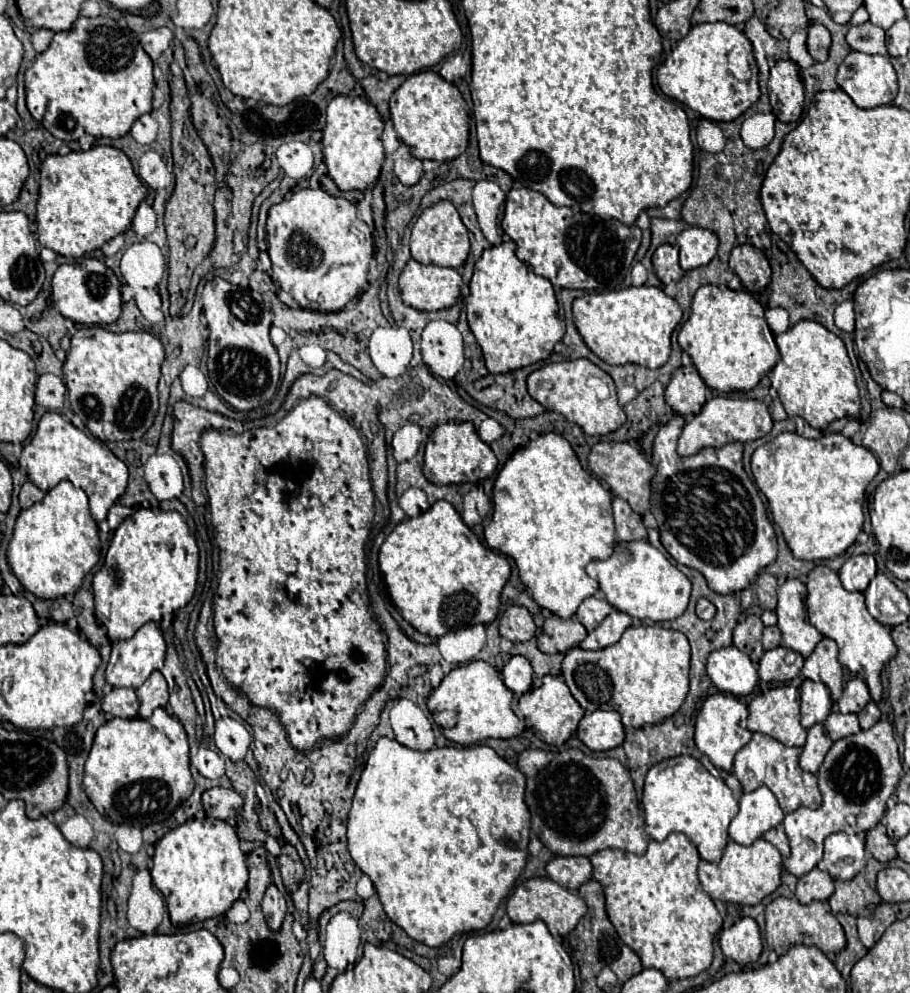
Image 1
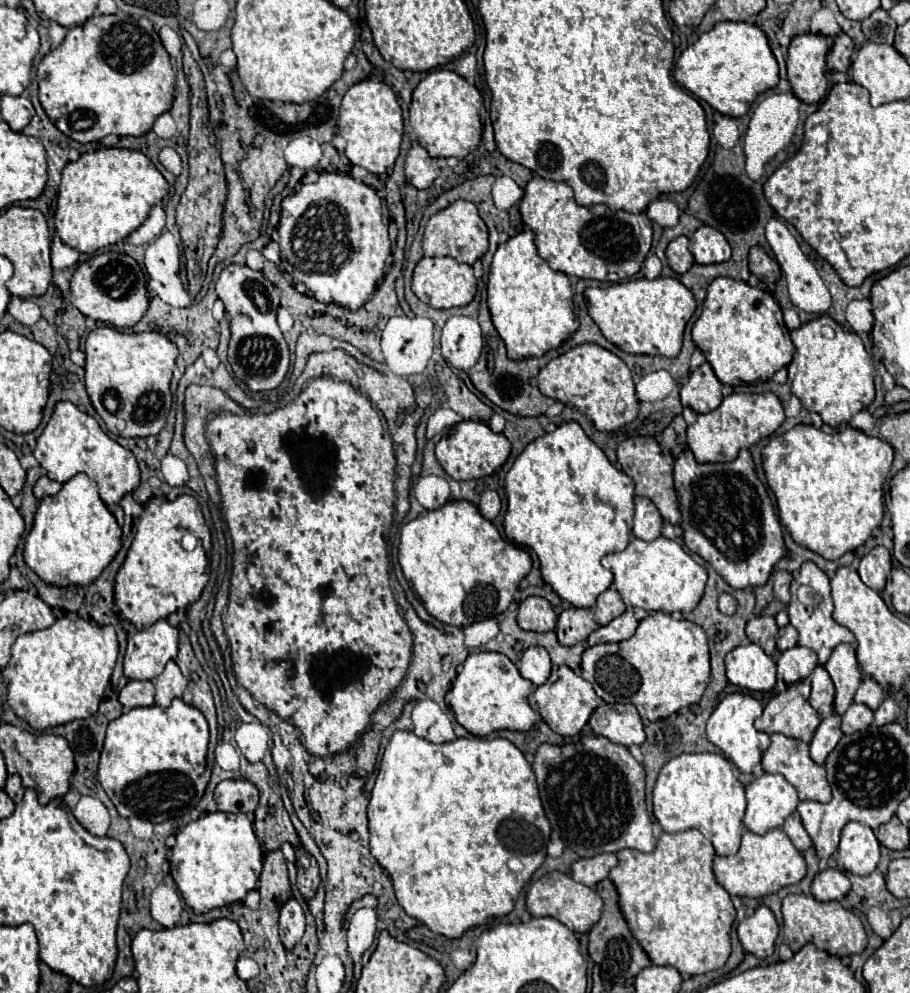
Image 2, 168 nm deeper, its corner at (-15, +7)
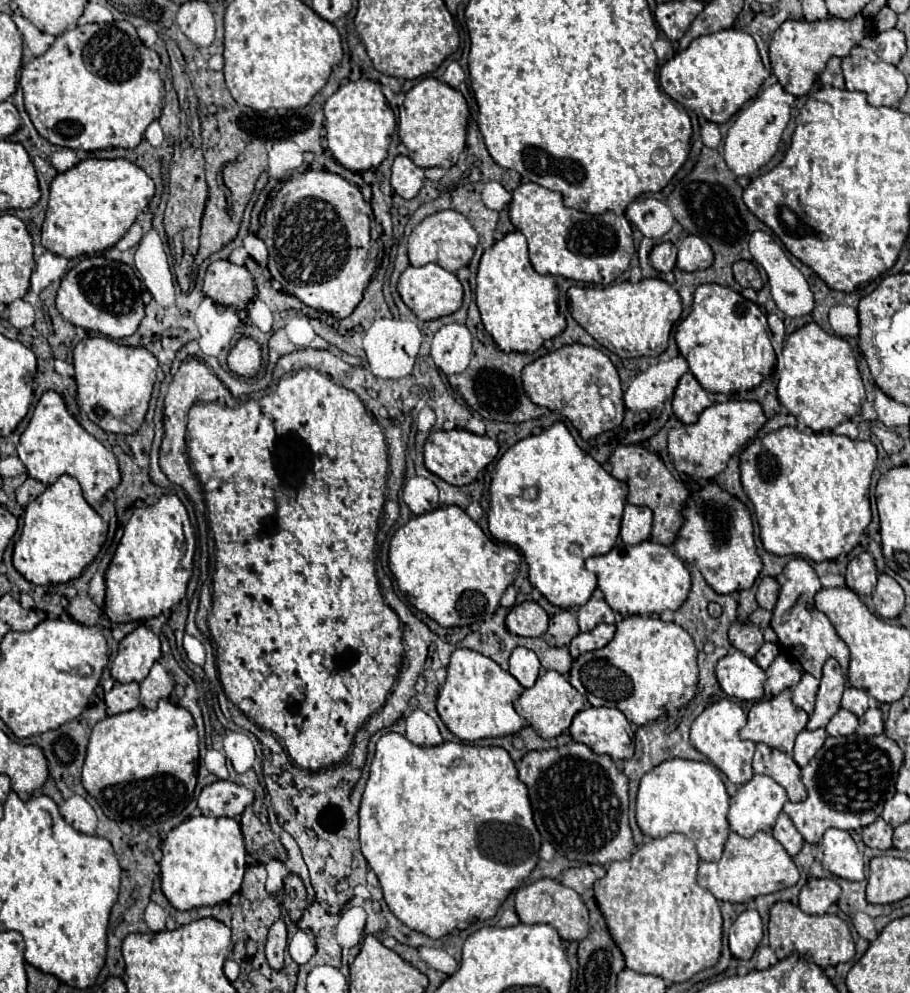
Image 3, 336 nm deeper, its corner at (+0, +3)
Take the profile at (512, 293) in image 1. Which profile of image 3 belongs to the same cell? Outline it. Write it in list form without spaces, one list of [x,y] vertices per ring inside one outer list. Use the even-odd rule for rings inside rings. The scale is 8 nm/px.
[[[509,232],[487,248],[479,262],[475,300],[485,330],[493,336],[499,350],[533,354],[545,340],[565,330],[565,318],[557,312],[557,286],[553,276],[541,276],[533,270],[527,256],[527,240],[521,232]]]

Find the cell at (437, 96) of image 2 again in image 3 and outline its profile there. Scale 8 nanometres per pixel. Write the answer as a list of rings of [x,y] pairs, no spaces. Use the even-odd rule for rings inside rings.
[[[423,78],[405,94],[403,108],[399,118],[399,138],[407,146],[409,158],[421,168],[451,168],[465,150],[469,108],[463,94],[437,78]]]

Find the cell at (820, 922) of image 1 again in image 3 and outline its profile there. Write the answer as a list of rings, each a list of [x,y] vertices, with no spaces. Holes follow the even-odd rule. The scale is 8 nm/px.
[[[775,902],[771,906],[769,946],[775,950],[779,960],[787,958],[791,952],[797,952],[799,956],[815,962],[821,968],[835,966],[839,962],[849,962],[855,956],[855,944],[849,926],[839,916],[831,916],[831,914],[811,916],[791,902]]]

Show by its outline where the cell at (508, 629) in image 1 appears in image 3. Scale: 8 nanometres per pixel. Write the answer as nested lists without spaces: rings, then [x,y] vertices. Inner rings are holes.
[[[537,602],[515,604],[507,614],[507,628],[517,636],[543,636],[549,616]]]

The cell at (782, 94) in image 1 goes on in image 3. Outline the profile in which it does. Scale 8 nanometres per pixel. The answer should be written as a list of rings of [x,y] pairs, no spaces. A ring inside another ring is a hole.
[[[857,14],[853,20],[841,20],[841,18],[829,18],[821,22],[805,22],[805,20],[787,20],[781,24],[781,28],[775,30],[771,44],[769,44],[769,58],[773,74],[777,76],[779,84],[789,90],[793,96],[805,96],[809,94],[815,78],[823,72],[825,62],[831,56],[847,56],[853,46],[859,44],[861,38],[865,38],[865,20],[861,14]]]

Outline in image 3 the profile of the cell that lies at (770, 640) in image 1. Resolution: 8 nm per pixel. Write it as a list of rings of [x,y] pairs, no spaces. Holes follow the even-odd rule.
[[[765,642],[765,644],[759,648],[759,652],[757,652],[757,656],[755,656],[755,662],[759,664],[759,668],[765,670],[777,656],[779,656],[779,646],[777,646],[775,642]]]

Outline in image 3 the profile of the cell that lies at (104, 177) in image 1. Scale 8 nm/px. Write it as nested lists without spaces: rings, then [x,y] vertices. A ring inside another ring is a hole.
[[[89,158],[59,172],[51,182],[49,206],[41,228],[41,244],[59,256],[91,256],[115,246],[131,228],[137,214],[147,208],[155,194],[153,180],[125,158]]]

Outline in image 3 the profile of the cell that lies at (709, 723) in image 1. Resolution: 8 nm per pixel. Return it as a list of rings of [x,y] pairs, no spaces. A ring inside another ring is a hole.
[[[717,700],[709,704],[693,722],[691,726],[691,744],[709,758],[733,784],[745,784],[753,776],[751,760],[755,752],[755,742],[741,740],[739,730],[745,726],[747,714],[737,702],[731,700]]]

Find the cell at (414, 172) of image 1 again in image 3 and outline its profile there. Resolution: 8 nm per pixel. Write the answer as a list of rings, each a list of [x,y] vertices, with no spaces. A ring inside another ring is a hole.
[[[397,156],[391,168],[391,186],[393,190],[403,196],[405,200],[411,200],[417,196],[425,180],[423,168],[415,166],[407,156]]]

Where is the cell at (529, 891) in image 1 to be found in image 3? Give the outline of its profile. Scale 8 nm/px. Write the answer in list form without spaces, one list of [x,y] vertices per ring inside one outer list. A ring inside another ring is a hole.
[[[541,878],[529,886],[519,888],[515,894],[515,912],[523,924],[553,926],[563,940],[583,940],[589,932],[589,910],[585,908],[581,896],[551,878]]]

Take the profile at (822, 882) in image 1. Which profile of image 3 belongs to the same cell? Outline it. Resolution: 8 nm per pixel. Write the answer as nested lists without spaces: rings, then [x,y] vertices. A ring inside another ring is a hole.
[[[809,878],[801,888],[799,908],[807,914],[825,914],[831,904],[837,902],[841,888],[831,878]]]

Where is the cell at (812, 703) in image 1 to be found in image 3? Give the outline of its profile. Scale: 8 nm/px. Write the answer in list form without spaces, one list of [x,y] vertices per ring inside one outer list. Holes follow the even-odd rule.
[[[803,674],[801,682],[793,688],[793,704],[803,708],[807,714],[811,714],[815,706],[817,688],[819,688],[819,680],[813,678],[811,674]]]

